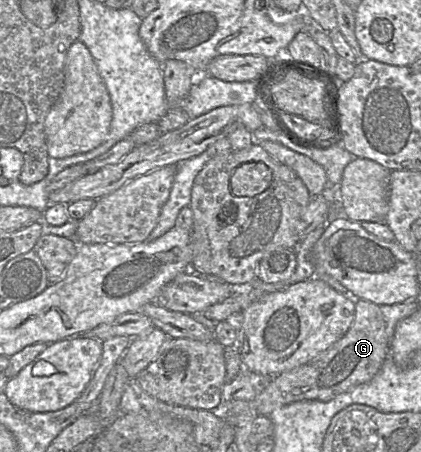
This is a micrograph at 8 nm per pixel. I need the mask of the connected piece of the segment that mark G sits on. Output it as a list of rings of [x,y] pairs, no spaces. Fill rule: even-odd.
[[[358,299],[355,308],[354,321],[340,339],[308,363],[273,377],[263,392],[251,402],[257,415],[269,416],[274,410],[298,401],[330,401],[369,382],[378,373],[389,355],[390,339],[386,333],[386,322],[380,306],[373,302]]]

